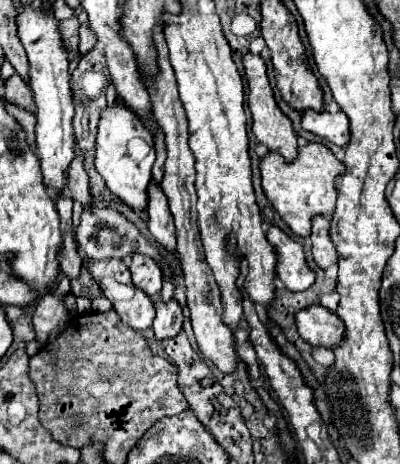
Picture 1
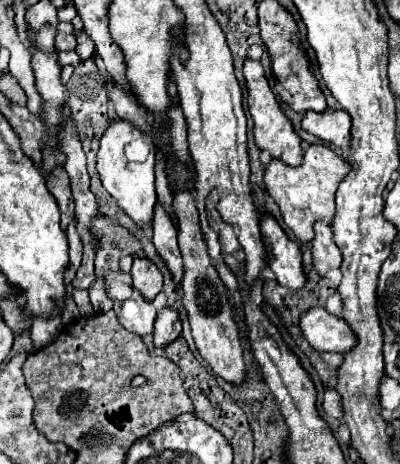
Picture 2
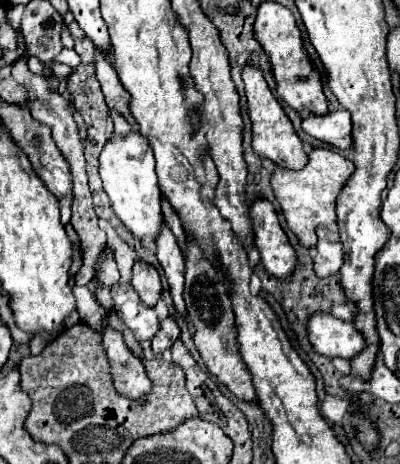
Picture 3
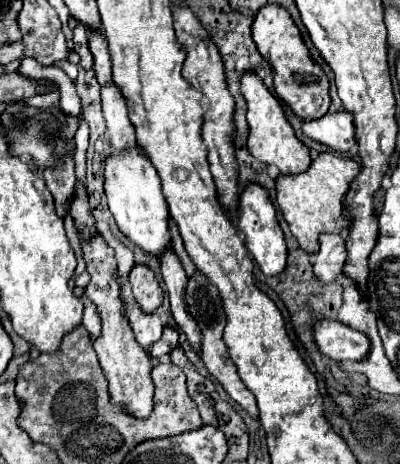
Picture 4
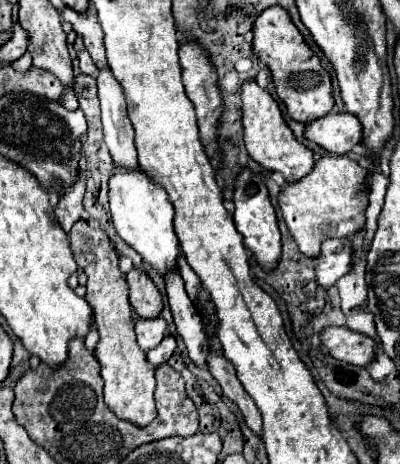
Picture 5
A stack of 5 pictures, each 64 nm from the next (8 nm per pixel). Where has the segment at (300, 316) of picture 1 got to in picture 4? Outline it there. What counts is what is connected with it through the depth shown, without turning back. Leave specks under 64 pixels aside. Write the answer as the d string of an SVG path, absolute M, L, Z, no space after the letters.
M320 320L314 326L314 340L318 348L332 360L352 360L360 362L370 352L370 340L366 334L338 322L338 320Z

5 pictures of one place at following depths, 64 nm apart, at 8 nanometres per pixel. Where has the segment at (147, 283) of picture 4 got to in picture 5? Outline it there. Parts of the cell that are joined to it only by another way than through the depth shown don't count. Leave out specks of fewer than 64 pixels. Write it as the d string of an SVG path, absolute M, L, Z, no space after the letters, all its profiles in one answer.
M134 268L126 274L126 282L130 288L130 304L136 312L136 316L140 316L144 320L158 318L164 304L154 282L138 268Z

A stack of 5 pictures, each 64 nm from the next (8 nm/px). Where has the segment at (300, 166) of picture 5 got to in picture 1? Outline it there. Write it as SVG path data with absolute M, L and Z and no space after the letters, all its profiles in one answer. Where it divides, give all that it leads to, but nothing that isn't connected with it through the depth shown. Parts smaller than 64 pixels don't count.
M246 54L244 56L244 72L246 72L246 80L248 80L248 88L250 88L250 94L248 94L248 108L252 112L252 132L256 136L256 140L260 144L264 144L270 152L278 152L280 156L284 156L286 162L290 160L296 160L298 156L298 136L292 128L292 122L288 116L282 114L282 110L278 108L276 100L274 100L274 92L268 84L268 76L266 76L266 66L264 66L264 60L260 56L254 56L254 54Z

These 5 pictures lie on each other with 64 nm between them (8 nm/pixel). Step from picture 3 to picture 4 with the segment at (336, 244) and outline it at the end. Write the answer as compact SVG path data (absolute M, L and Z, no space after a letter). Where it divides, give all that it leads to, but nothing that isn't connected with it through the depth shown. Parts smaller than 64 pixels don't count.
M322 234L320 236L320 250L314 256L314 274L320 282L330 284L336 276L342 274L348 250L346 242L340 234Z

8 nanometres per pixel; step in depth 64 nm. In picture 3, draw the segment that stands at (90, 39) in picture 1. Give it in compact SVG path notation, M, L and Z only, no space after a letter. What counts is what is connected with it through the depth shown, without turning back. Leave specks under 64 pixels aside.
M72 22L68 26L72 38L74 38L74 50L80 54L82 62L88 64L88 62L94 62L94 54L96 54L96 46L92 44L92 40L88 40L88 36L84 36L84 30L78 28L76 22Z

